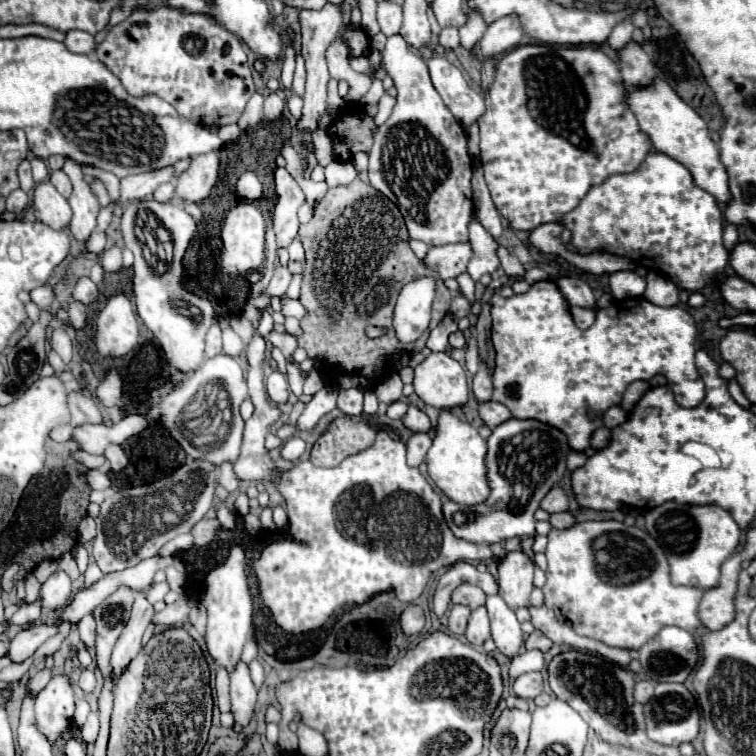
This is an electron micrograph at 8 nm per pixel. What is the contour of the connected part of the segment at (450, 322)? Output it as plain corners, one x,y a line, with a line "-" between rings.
447,313
443,317
443,321
435,327
435,331
431,331
431,335
427,339
427,347
431,351
445,351
447,347
451,347
449,345
449,335
455,333
455,331
457,331
457,317

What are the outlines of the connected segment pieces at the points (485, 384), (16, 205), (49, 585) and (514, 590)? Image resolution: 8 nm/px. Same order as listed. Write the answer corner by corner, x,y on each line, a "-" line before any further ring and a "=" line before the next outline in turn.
481,363
479,371
475,373
473,377
473,383
471,383
471,391
475,395
475,399
479,403
485,403
491,399
491,391
493,391
493,383
491,383
491,373
487,371
487,367
=
15,189
15,191
7,197
7,211
11,211
11,213
21,215
23,209
25,209
25,205
27,205
27,193
21,191
21,189
=
55,571
41,587
43,607
47,611
57,611
65,607
71,599
71,579
63,571
=
521,549
509,551
499,561
499,595
511,609
527,607
533,589
535,563

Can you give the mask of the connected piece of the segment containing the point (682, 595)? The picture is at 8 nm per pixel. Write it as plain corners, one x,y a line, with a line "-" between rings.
585,521
585,523
575,523
573,527
569,529
551,529
551,533
547,535
549,543
547,543
547,551
545,551
545,557
549,561
549,567
547,567
547,583
543,587
543,595
545,595
545,605
549,609
555,611
555,615
567,623
577,635
585,635
585,637
591,637
591,639
597,639
609,647
619,647
619,649
639,649
643,647
653,635
657,635
657,631
661,631
661,627
667,627
667,625
675,625
675,627
681,627
689,633
695,633
699,627
701,627
701,621
697,617
697,605
703,597
703,591
699,587
683,587
683,585
673,585
671,579
669,579
669,563
667,563
667,557
663,553
663,549
659,547
659,543
643,529
639,527
627,527
619,521

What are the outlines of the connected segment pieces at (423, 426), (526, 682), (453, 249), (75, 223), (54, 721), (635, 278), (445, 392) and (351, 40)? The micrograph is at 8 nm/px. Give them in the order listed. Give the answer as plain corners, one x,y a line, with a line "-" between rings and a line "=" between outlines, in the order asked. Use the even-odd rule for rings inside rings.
409,407
401,421
403,421
403,425
405,425
407,429
411,429
413,433
417,433
417,431
421,431
421,433
431,431
431,421
429,421
429,417
427,417
421,409
417,409
417,407
=
525,673
515,679
513,683
513,693
521,699
535,699
539,693
543,693
545,683
541,673
=
455,243
455,245
431,247
423,263
425,267
437,271
441,279
449,279
449,277
457,277
459,273
463,273
469,259
471,259
471,245
=
67,159
63,165
63,171
69,175
69,179
73,183
73,193
69,197
69,205
73,209
73,219
69,223
69,231
71,231
73,239
83,241
85,237
91,235
91,231
95,227
99,203
97,203
95,195
91,193
89,183
83,179
81,165
=
55,675
35,701
39,729
53,743
71,723
75,711
75,689
69,677
=
617,271
611,275
609,289
611,295
619,301
629,297
641,297
645,293
645,279
633,271
=
431,353
415,367
415,393
431,407
453,409
467,401
467,377
463,367
447,353
=
345,27
345,33
343,35
345,35
345,41
347,41
353,57
369,55
369,39
367,39
365,31
353,29
353,27

